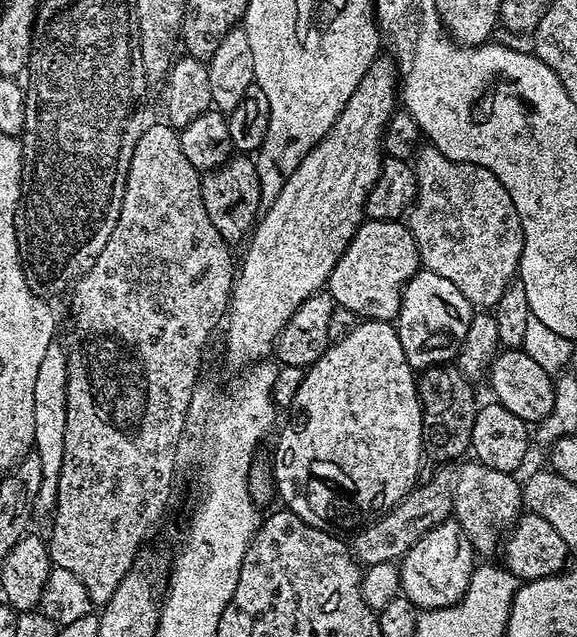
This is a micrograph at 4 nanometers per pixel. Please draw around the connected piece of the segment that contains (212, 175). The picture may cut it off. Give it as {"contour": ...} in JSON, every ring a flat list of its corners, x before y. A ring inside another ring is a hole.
{"contour":[[236,153,224,160,219,167,207,172,200,180,202,189,202,205,206,205,206,213,214,229,225,243,243,244,251,236,262,211,260,198,260,178,255,158,244,153]]}

